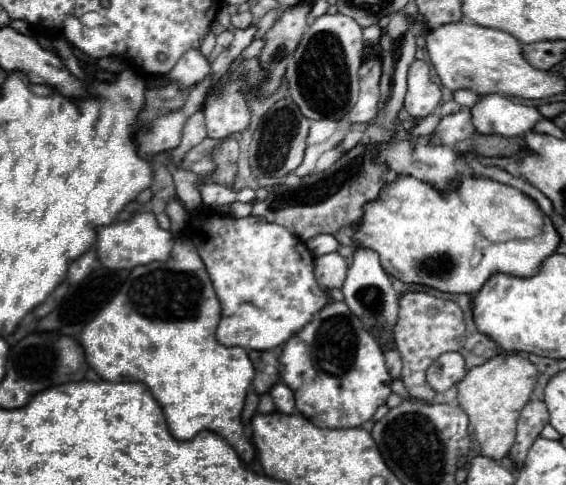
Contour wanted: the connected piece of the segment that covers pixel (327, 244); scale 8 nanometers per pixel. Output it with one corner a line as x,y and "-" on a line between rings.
317,235
317,237
313,237
313,239
307,241
307,247
309,247
309,251
311,251
315,257
319,257
319,255
337,251
341,245
339,245
339,241
337,241
333,235

